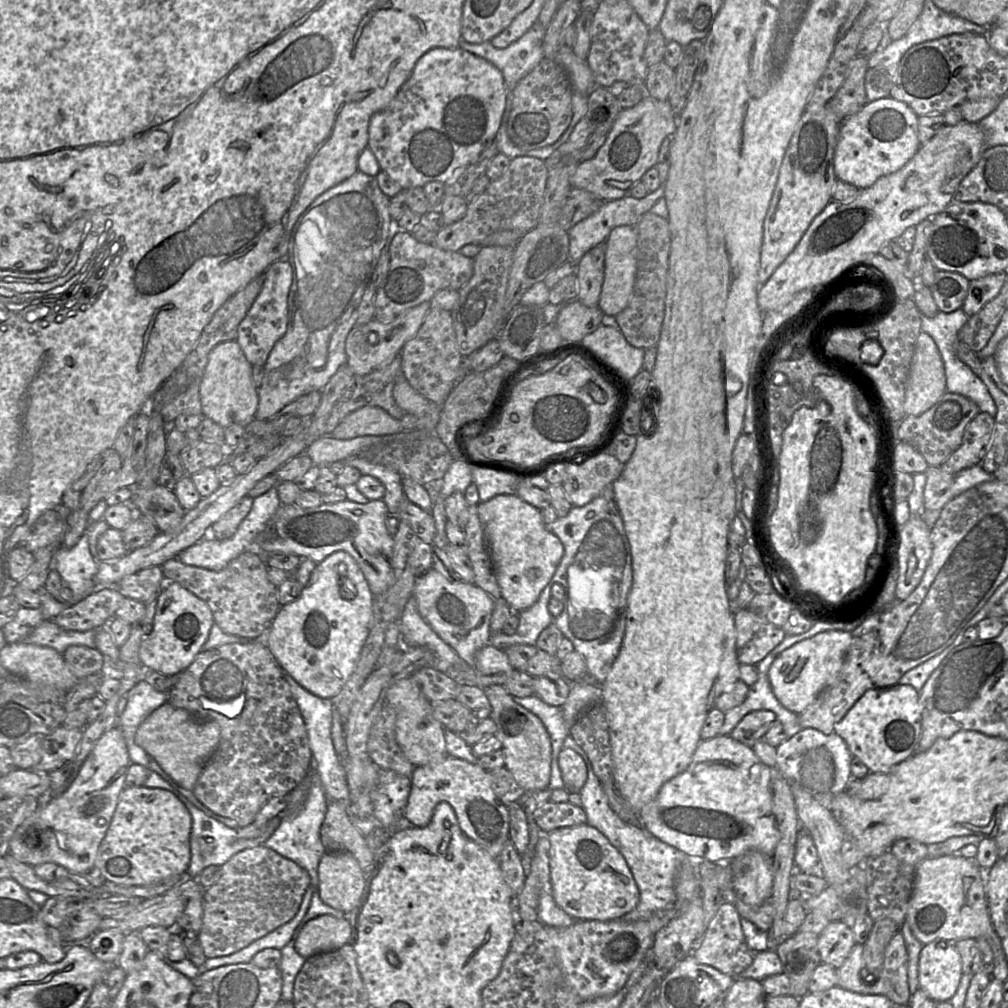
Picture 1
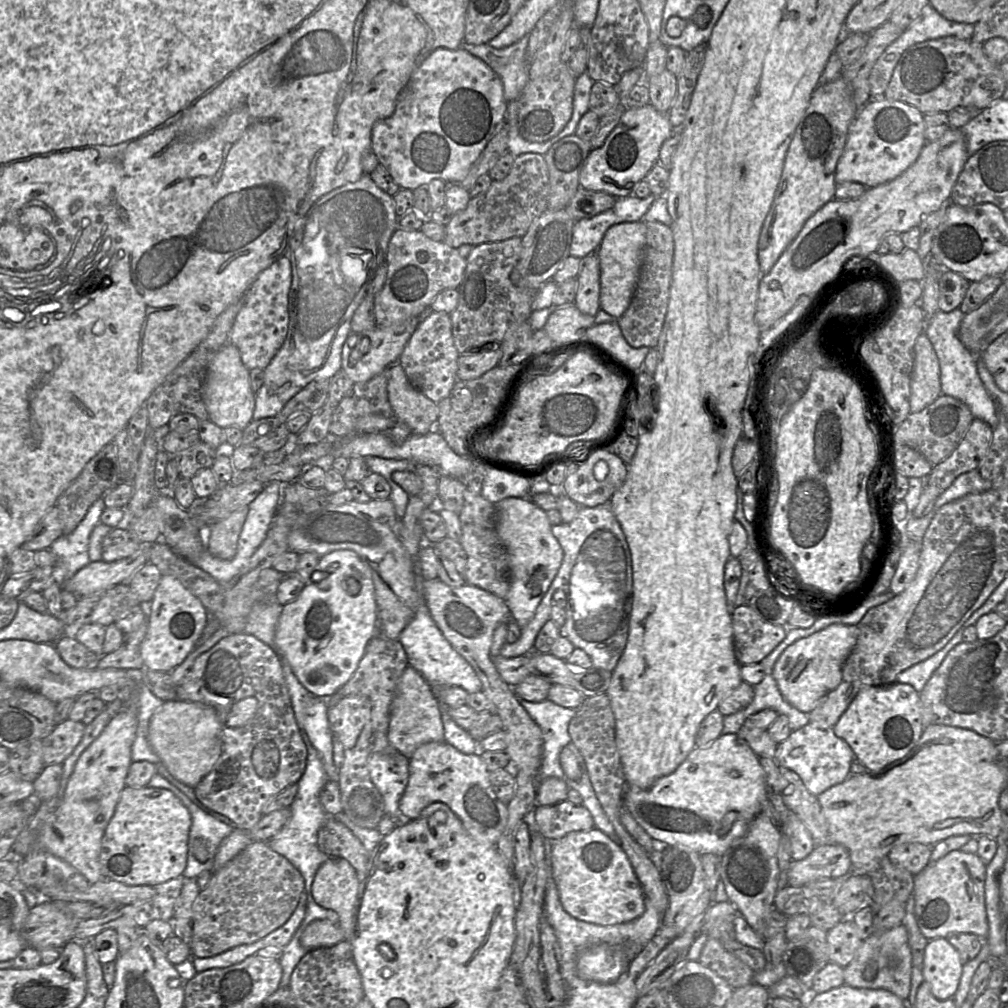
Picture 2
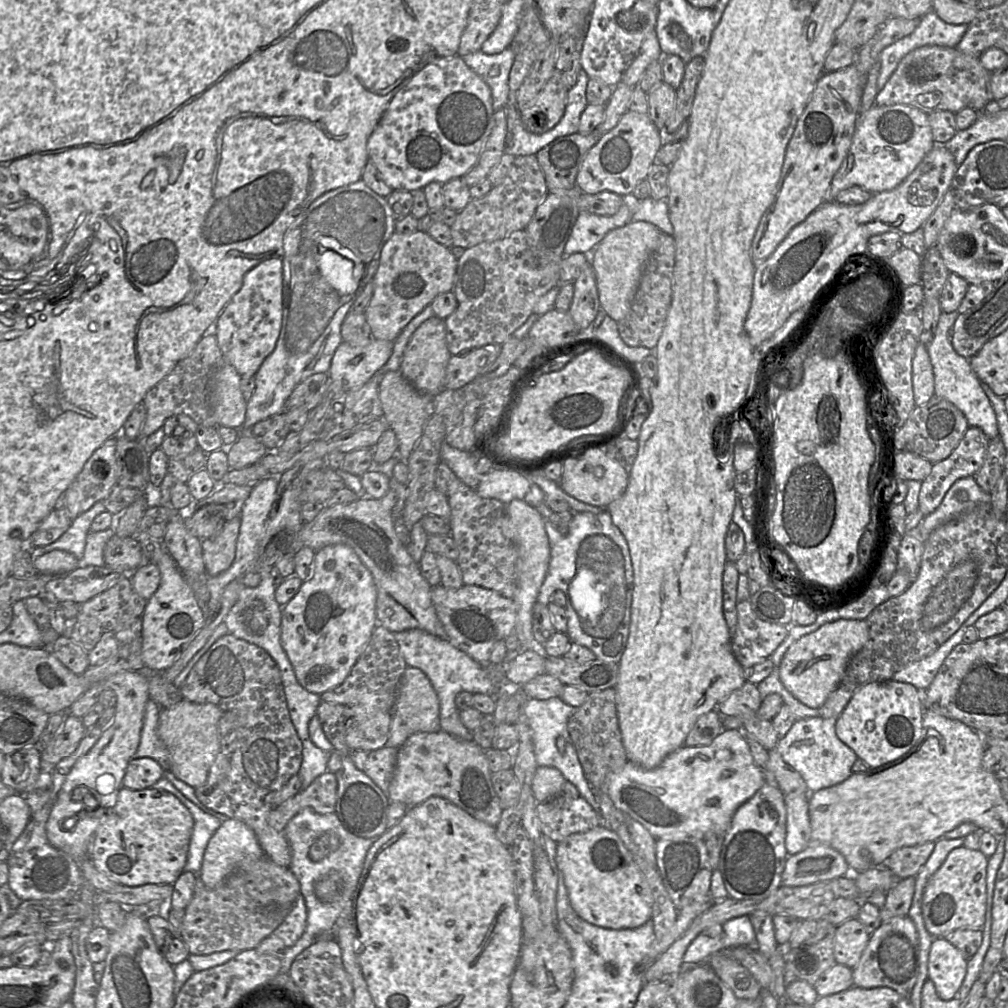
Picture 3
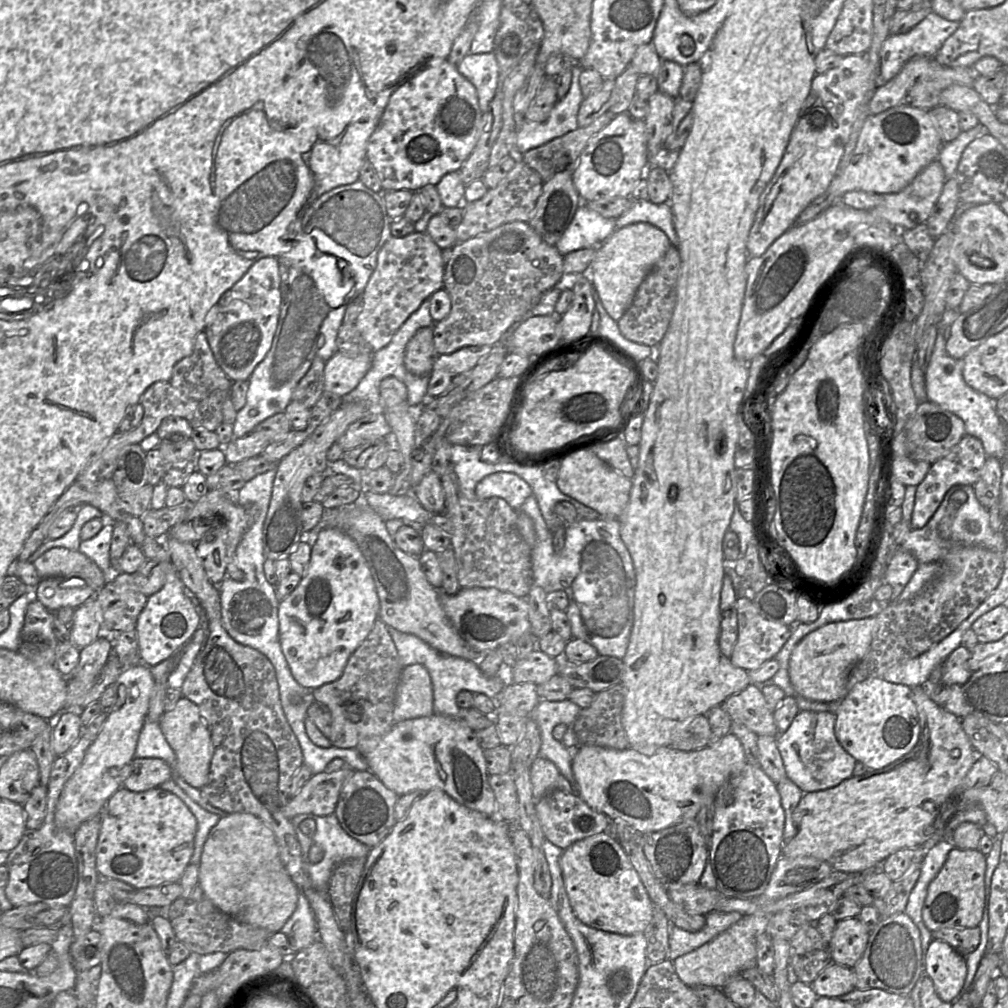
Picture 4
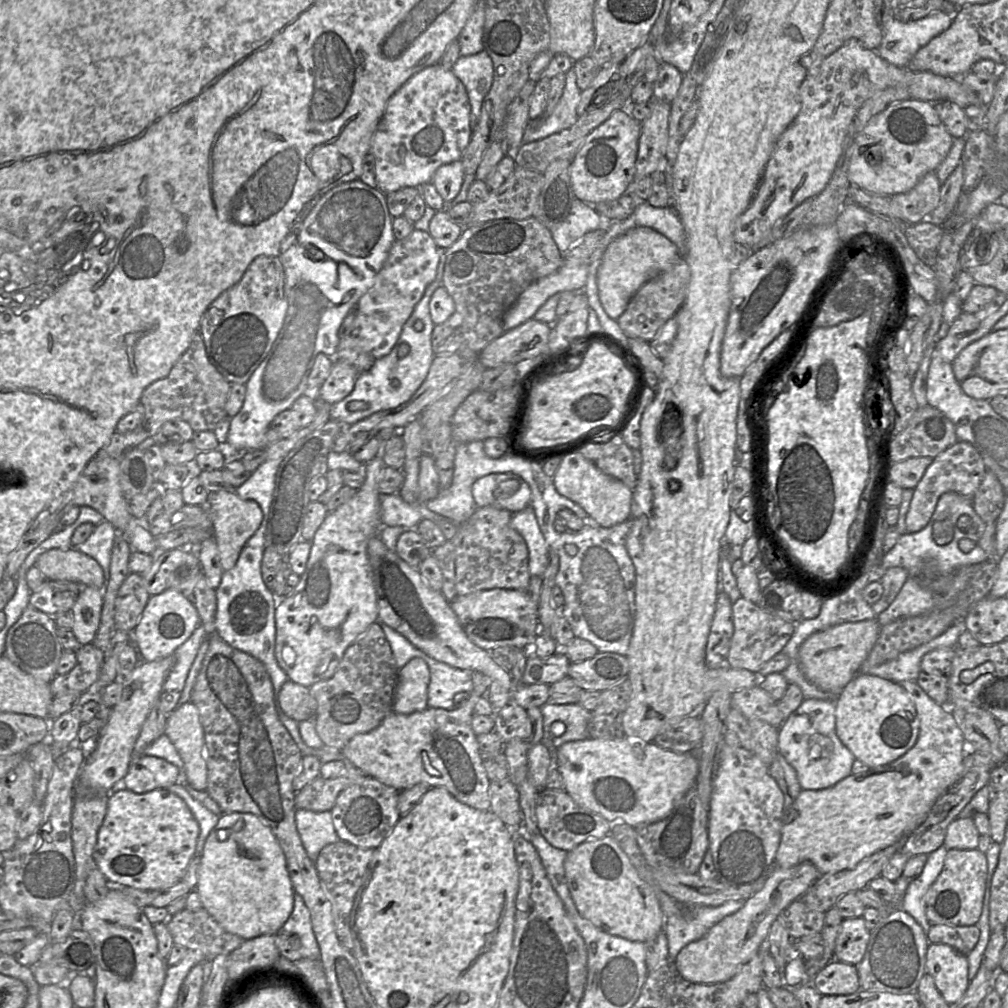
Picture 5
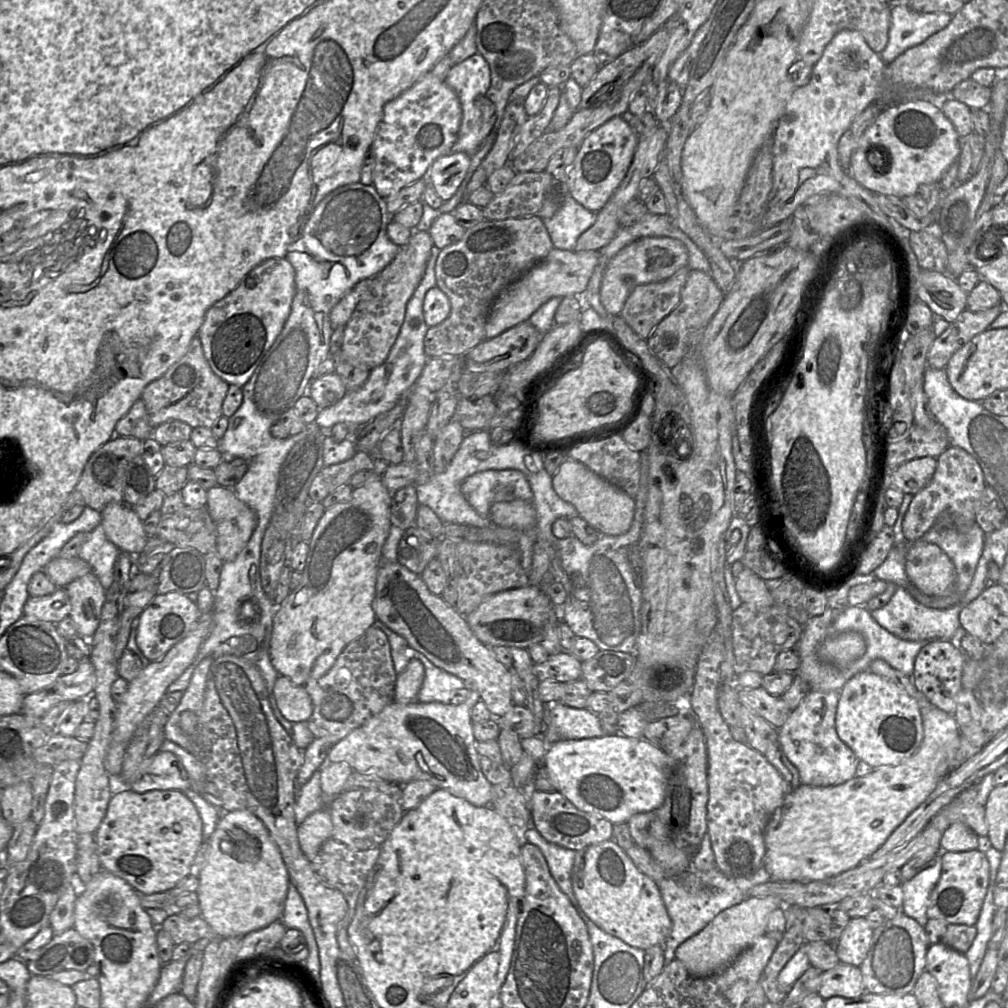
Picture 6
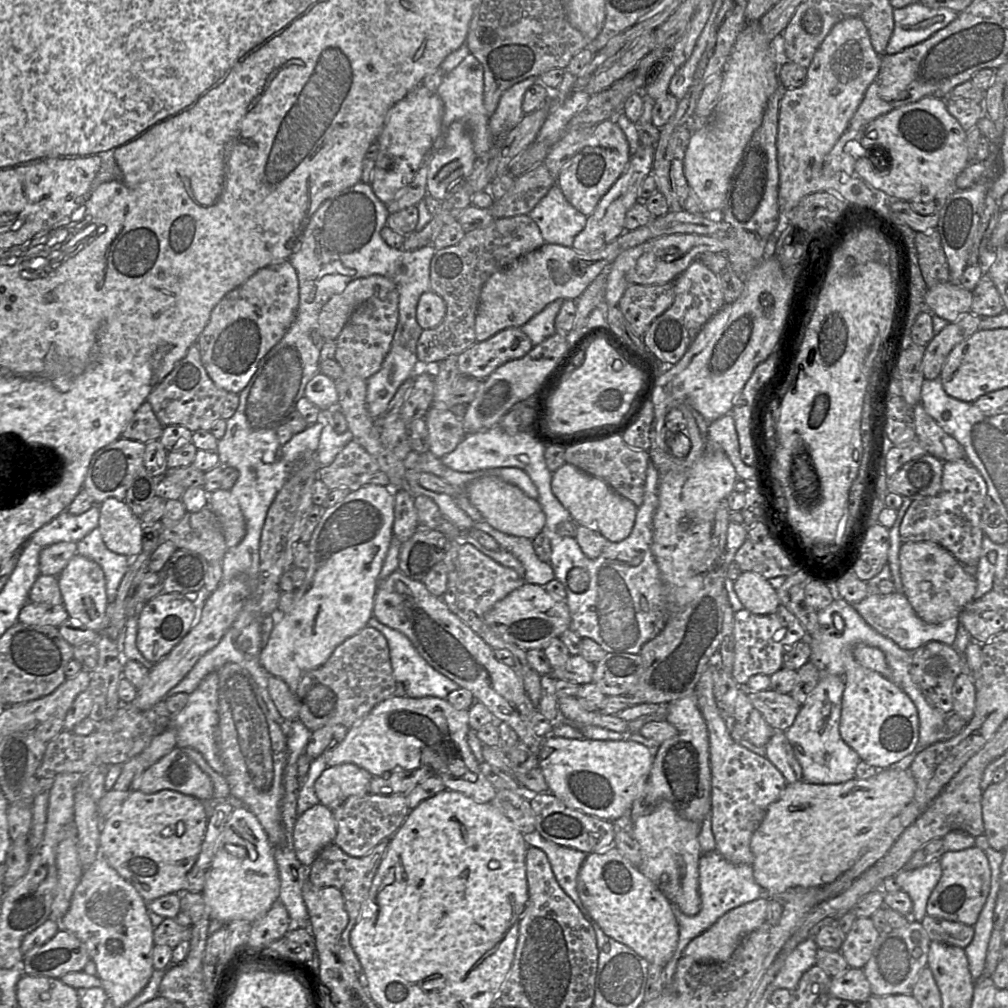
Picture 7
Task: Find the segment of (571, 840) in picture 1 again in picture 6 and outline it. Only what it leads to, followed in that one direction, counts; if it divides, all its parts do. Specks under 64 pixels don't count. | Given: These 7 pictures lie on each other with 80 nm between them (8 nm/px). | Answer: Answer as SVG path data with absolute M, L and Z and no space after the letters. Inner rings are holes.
M613 839L577 851L571 881L582 910L603 931L644 951L655 945L664 945L670 935L672 922L658 883L639 871L626 852Z

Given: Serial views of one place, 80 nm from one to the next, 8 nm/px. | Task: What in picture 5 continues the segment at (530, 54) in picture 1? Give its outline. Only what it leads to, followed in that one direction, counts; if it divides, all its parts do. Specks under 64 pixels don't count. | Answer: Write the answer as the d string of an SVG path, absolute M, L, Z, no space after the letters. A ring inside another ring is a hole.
M483 50L477 54L460 56L451 70L466 88L471 106L470 126L473 131L481 117L483 100L493 82L493 62Z

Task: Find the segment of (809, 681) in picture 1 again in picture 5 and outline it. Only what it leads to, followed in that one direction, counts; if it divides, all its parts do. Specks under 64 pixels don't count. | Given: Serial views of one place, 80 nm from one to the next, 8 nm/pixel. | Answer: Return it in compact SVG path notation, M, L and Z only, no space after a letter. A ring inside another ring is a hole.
M877 619L845 622L811 634L799 648L800 669L805 678L823 691L839 696L859 672L880 631Z

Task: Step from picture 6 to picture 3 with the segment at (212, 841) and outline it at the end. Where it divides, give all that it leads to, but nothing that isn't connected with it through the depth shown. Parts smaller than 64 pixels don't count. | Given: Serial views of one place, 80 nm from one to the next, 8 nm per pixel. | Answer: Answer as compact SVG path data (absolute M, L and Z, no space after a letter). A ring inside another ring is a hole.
M228 818L209 840L198 878L203 881L207 889L215 889L235 872L242 862L256 862L264 855L253 830L240 820Z

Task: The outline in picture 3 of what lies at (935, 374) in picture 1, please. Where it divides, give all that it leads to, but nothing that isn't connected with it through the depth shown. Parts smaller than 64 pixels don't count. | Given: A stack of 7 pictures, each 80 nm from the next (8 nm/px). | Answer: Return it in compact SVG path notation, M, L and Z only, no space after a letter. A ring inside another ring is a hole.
M917 345L912 362L912 385L916 406L926 404L934 396L934 374L926 345Z

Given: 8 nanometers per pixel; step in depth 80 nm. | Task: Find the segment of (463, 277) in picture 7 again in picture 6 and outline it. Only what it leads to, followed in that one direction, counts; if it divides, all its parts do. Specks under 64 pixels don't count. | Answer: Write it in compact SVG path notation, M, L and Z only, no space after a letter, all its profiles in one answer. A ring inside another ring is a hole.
M537 215L484 220L465 230L463 237L443 248L436 260L436 287L449 298L451 311L442 323L430 327L424 338L428 359L462 357L486 339L485 326L498 296L546 258L554 248L543 220Z

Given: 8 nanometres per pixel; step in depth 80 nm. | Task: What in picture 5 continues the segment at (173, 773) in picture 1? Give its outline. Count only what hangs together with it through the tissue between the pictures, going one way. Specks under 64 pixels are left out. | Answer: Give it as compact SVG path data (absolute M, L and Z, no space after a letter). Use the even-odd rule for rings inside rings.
M192 701L178 705L168 714L165 734L183 760L183 780L194 789L206 790L208 777L204 729L198 708Z

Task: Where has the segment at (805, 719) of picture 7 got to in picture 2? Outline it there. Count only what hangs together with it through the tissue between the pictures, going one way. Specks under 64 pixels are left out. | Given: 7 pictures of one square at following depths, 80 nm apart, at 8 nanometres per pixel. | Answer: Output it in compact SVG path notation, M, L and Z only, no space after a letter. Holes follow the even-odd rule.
M808 723L792 731L787 739L777 744L774 759L779 766L794 771L807 790L817 797L848 778L854 752L843 739L835 735L832 728L823 730Z

